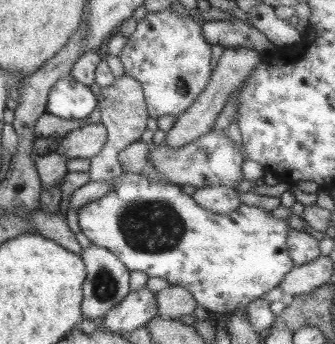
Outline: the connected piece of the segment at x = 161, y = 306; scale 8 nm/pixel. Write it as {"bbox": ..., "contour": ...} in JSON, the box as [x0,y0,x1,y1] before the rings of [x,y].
{"bbox":[156,287,199,320],"contour":[[[168,287],[156,294],[158,315],[166,320],[177,320],[181,316],[194,315],[194,309],[199,305],[196,299],[185,288]]]}

